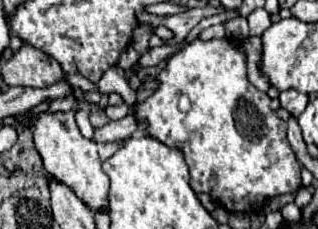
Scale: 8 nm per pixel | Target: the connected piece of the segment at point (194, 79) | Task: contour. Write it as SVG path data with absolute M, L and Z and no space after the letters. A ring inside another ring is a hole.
M229 37L221 39L193 39L175 55L171 55L165 67L155 77L159 87L143 103L135 105L135 121L147 121L147 133L169 147L181 147L191 173L191 187L195 193L211 195L223 209L235 213L251 213L259 209L267 199L275 195L295 193L301 187L301 163L297 161L289 141L287 125L271 111L269 95L259 91L247 79L247 55L241 45ZM189 97L191 109L181 111L179 99Z

